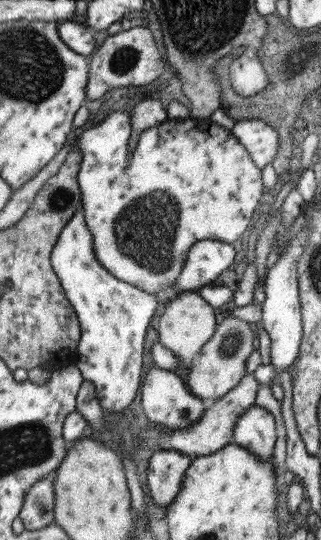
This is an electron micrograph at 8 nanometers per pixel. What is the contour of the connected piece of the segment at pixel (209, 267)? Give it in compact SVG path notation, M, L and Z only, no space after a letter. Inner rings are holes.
M209 239L195 241L171 287L182 291L197 291L199 287L213 281L221 271L225 271L233 263L233 257L235 252L229 243Z

